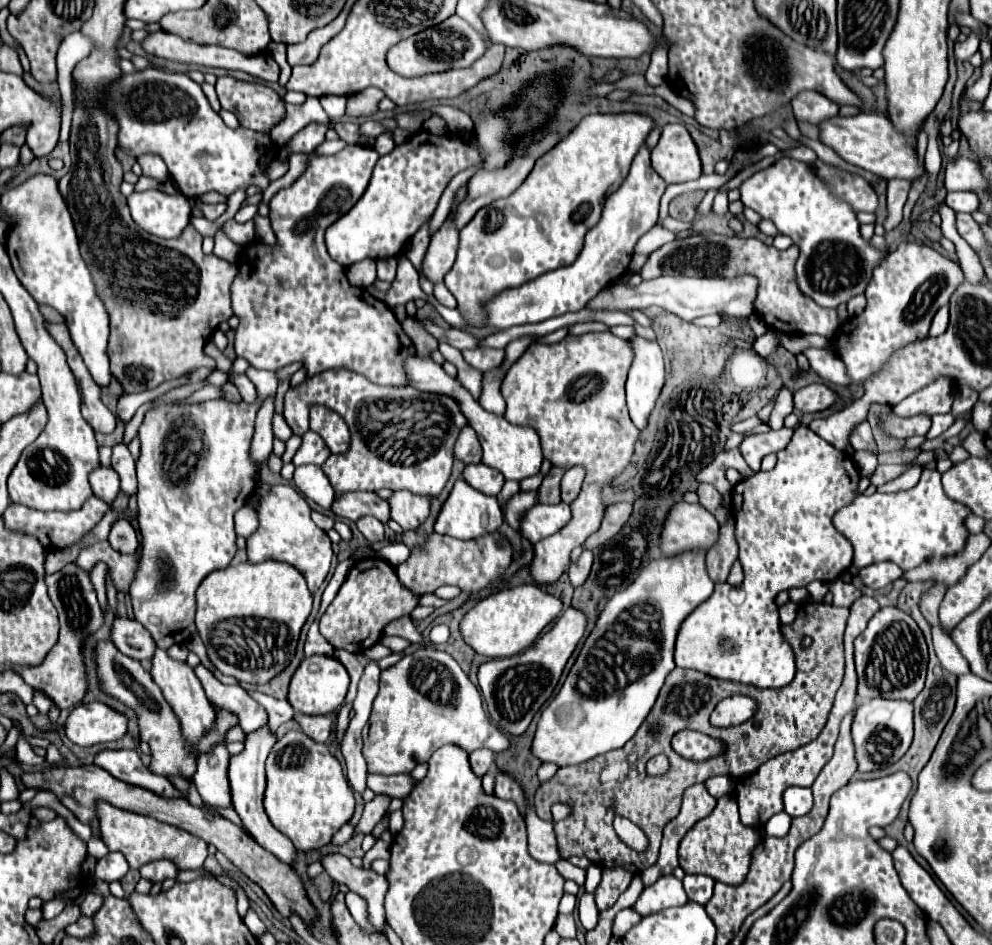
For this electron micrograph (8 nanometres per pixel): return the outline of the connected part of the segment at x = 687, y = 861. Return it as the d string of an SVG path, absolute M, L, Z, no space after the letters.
M731 795L717 799L717 807L705 819L697 821L679 845L679 867L685 873L703 873L727 885L741 885L749 873L751 851L759 843L755 829L739 821L737 803Z

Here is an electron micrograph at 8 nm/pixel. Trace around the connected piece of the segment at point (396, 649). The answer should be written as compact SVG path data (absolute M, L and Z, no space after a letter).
M383 636L380 642L384 646L388 646L393 653L401 653L401 651L405 651L410 645L409 641L399 636Z

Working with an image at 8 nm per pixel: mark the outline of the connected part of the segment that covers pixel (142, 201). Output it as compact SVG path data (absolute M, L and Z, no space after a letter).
M157 189L131 193L127 197L133 221L151 235L161 239L177 239L189 225L191 207L185 195L167 195Z

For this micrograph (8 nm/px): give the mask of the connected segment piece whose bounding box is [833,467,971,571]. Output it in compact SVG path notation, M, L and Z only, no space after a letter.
M925 467L921 481L913 489L901 493L875 493L871 497L859 495L833 517L833 525L849 539L849 543L853 543L852 563L857 569L877 561L893 561L907 571L923 563L927 557L957 553L969 537L969 531L963 527L967 515L971 515L969 507L945 495L941 473Z

